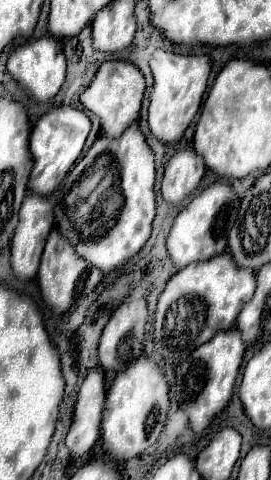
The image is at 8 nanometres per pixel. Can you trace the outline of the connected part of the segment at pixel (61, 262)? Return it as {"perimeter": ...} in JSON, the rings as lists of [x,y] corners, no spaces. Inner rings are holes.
{"perimeter":[[[51,230],[49,240],[45,244],[45,252],[41,256],[41,266],[39,266],[39,286],[41,286],[41,294],[43,300],[57,312],[63,314],[67,312],[73,304],[79,304],[87,294],[93,292],[93,288],[99,284],[99,280],[103,278],[103,272],[99,268],[95,268],[93,264],[85,262],[77,252],[75,246],[59,232],[59,230]]]}

